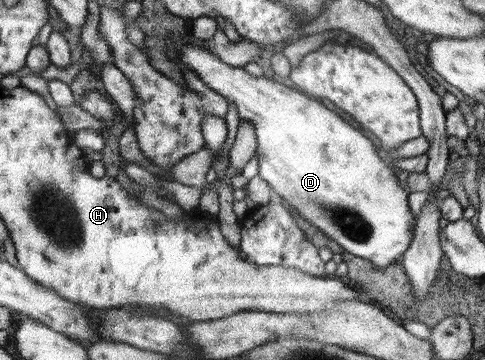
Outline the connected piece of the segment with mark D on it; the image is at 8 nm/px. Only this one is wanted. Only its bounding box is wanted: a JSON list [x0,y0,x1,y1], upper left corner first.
[178,43,415,268]

